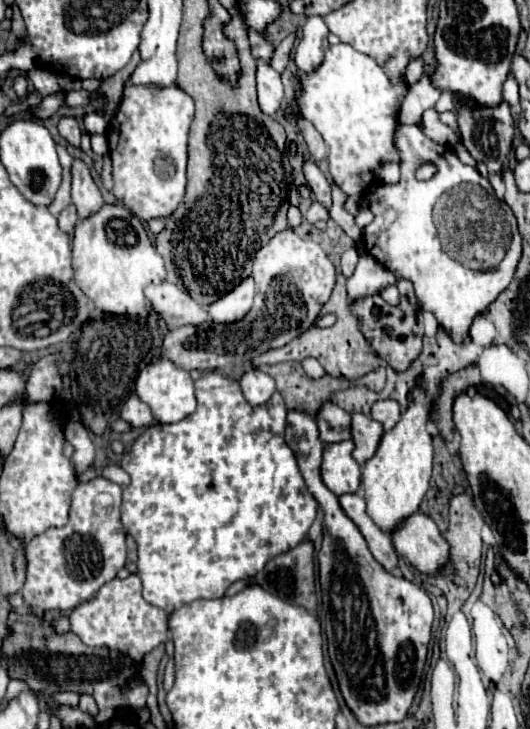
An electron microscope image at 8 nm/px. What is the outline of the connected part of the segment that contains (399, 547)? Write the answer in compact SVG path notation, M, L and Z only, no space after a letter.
M424 513L408 517L402 527L394 531L392 543L396 553L424 575L436 577L450 565L450 545L438 525Z

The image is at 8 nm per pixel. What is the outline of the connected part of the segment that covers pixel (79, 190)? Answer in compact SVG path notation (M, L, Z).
M74 159L72 163L72 203L76 205L80 219L90 217L104 205L104 199L94 185L88 167L80 159Z

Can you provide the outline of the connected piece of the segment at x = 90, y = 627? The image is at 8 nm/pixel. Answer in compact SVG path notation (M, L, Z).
M130 575L128 579L112 579L108 581L94 599L78 605L70 615L72 631L86 643L94 647L110 647L128 653L134 661L142 661L142 657L168 639L168 615L164 609L150 605L142 597L142 581L138 575Z

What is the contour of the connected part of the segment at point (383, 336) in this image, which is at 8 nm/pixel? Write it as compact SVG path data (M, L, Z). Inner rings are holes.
M380 295L376 297L364 297L356 299L352 307L354 315L362 323L362 333L364 337L372 343L376 353L394 369L394 371L404 371L412 361L420 355L422 349L422 337L424 337L424 323L422 323L422 309L414 307L408 303L406 297L402 297L402 303L398 307L388 305Z

